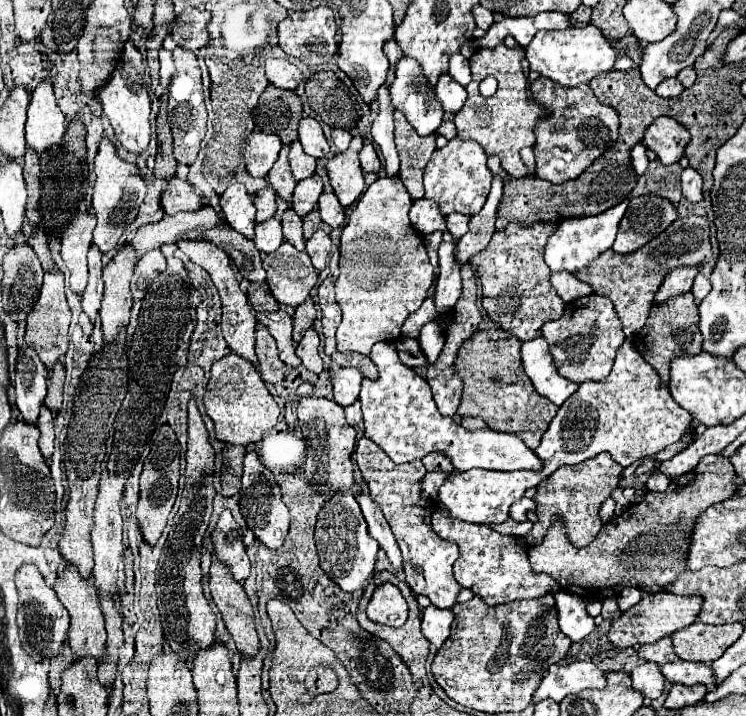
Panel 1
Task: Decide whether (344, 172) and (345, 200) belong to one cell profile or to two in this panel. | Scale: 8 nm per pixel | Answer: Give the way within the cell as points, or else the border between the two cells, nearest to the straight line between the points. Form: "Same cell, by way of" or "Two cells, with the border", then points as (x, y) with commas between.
Same cell, by way of (345, 186)

